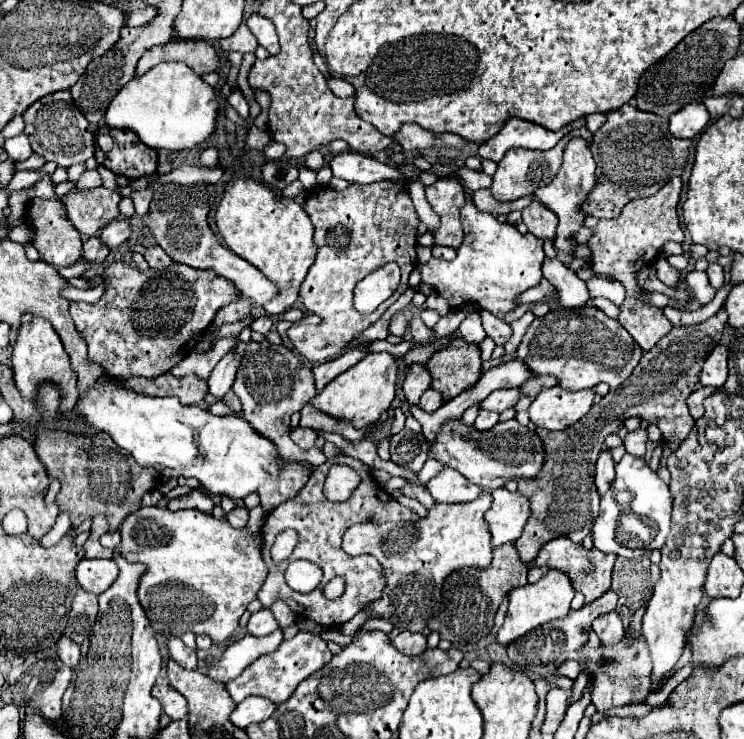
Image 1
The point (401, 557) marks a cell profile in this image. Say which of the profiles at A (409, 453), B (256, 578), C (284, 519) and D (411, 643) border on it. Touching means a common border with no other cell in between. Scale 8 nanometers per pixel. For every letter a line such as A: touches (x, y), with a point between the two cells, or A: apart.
A: apart
B: apart
C: touches (370, 554)
D: touches (411, 631)

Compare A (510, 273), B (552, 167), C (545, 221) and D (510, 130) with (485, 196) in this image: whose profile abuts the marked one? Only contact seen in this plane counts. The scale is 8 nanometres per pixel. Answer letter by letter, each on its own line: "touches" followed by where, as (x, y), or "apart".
A: touches (479, 209)
B: touches (508, 200)
C: touches (527, 206)
D: apart

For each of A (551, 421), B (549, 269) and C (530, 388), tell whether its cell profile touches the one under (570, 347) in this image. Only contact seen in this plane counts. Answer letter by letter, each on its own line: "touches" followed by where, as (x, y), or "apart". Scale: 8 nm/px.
A: touches (575, 390)
B: touches (572, 309)
C: touches (549, 375)

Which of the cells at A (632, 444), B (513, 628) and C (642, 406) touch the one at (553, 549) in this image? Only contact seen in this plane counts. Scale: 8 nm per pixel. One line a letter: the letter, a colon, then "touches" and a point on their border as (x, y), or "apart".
A: apart
B: touches (563, 574)
C: touches (555, 538)

